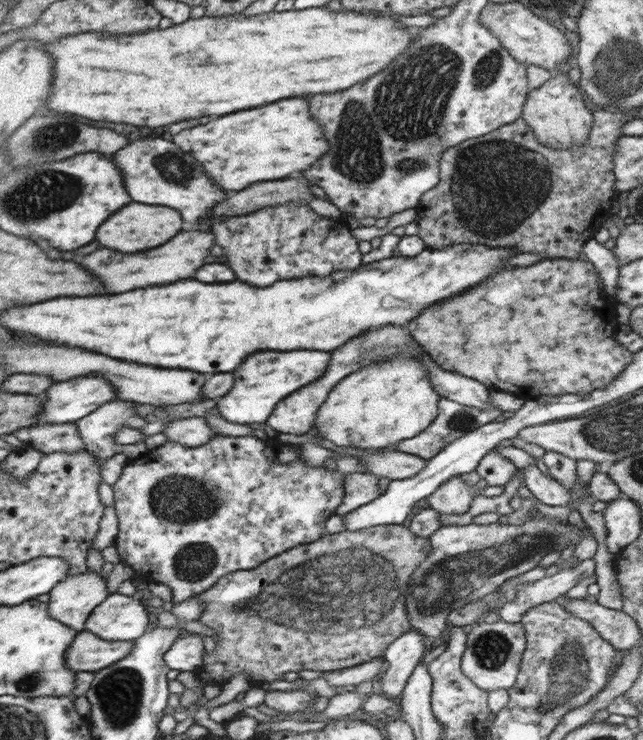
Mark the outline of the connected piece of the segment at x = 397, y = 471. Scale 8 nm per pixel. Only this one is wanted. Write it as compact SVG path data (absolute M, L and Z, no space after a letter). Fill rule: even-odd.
M397 450L383 451L374 455L357 457L364 466L363 473L392 480L403 480L417 474L426 464L425 459L414 457L413 454L405 454Z

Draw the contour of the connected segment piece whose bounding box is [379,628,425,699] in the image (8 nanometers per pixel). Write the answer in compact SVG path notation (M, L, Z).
M414 628L393 640L382 655L386 663L379 675L382 695L391 699L399 698L407 678L424 654L424 636Z

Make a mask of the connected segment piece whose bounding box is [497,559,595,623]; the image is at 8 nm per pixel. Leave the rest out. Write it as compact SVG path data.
M593 559L579 561L573 570L562 570L553 576L524 583L521 590L516 592L514 600L505 602L497 615L502 621L508 623L520 622L521 615L525 614L529 608L565 595L579 580L593 575L594 569L595 562Z

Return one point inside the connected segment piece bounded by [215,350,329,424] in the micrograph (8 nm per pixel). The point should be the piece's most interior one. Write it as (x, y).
(265, 379)

